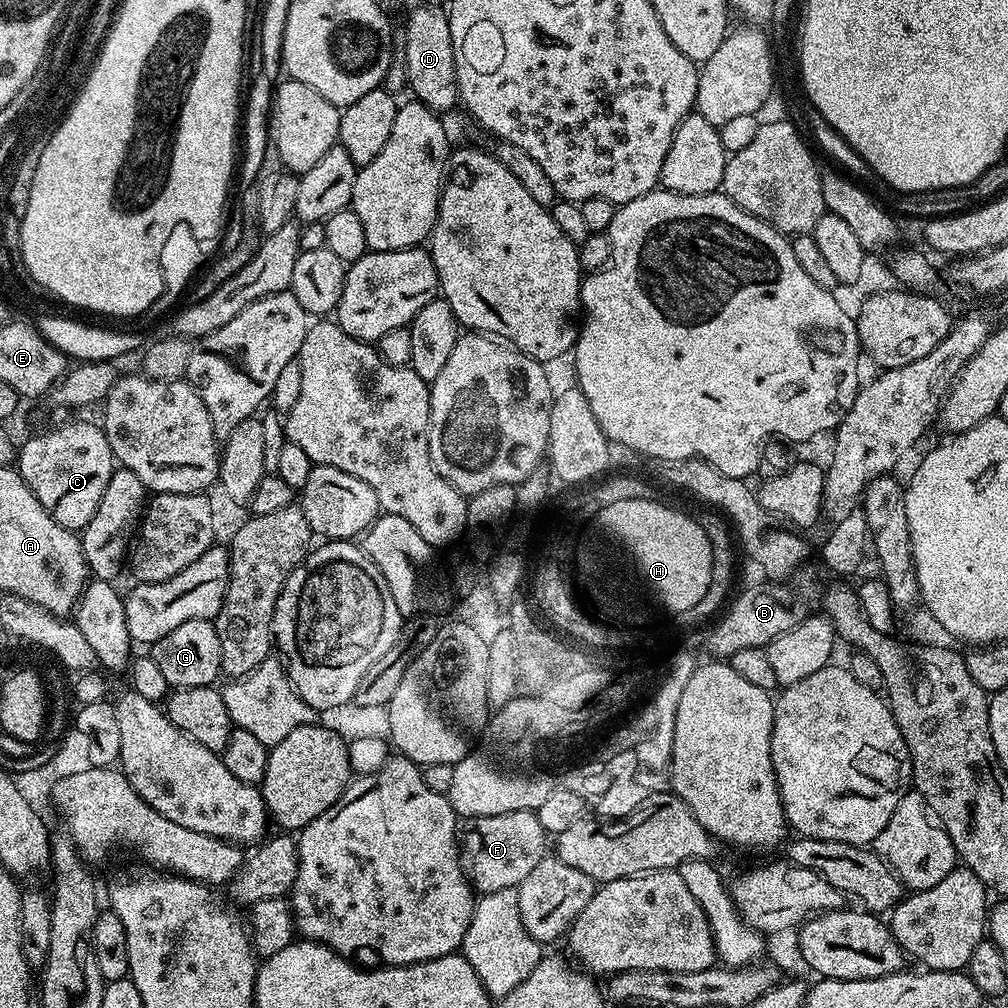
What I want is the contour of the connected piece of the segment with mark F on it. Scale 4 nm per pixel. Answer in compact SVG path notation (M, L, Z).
M532 810L478 816L471 824L472 829L462 836L462 863L469 884L480 894L516 888L550 848L549 833L542 830L542 822Z

